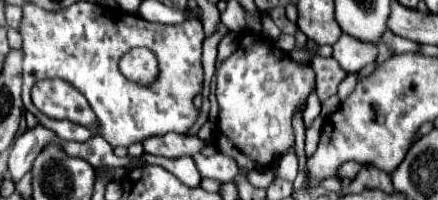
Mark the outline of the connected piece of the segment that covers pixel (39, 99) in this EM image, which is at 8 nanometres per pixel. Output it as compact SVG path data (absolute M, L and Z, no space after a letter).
M60 78L40 80L40 82L32 88L32 102L36 104L36 108L38 108L40 112L44 112L44 114L50 116L50 118L66 118L66 120L72 120L72 122L78 122L78 124L88 124L88 128L92 128L94 134L98 134L98 130L96 130L96 116L92 116L90 104L88 104L86 98L84 98L72 84L68 84L66 80L60 80Z

